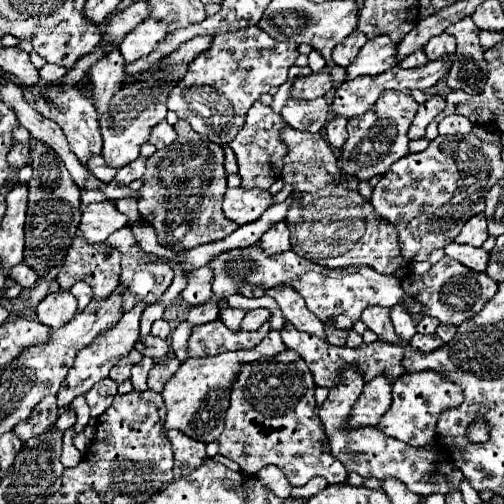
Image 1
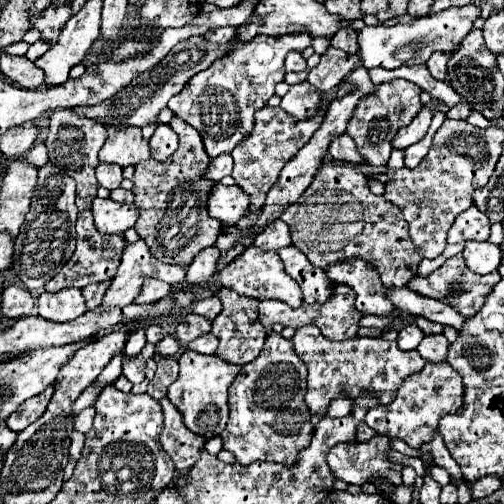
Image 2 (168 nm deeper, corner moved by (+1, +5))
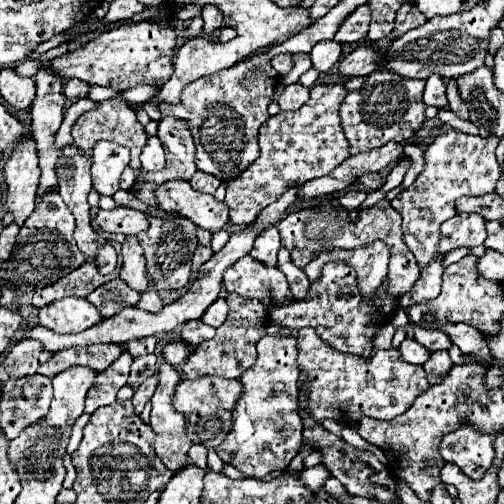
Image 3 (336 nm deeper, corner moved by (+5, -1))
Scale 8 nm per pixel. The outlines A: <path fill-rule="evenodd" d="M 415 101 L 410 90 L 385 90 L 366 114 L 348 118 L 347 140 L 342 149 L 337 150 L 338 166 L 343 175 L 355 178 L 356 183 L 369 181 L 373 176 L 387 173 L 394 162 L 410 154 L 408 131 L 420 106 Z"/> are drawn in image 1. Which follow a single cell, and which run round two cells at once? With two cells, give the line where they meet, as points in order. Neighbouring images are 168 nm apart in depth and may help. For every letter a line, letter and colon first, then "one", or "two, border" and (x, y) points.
A: one

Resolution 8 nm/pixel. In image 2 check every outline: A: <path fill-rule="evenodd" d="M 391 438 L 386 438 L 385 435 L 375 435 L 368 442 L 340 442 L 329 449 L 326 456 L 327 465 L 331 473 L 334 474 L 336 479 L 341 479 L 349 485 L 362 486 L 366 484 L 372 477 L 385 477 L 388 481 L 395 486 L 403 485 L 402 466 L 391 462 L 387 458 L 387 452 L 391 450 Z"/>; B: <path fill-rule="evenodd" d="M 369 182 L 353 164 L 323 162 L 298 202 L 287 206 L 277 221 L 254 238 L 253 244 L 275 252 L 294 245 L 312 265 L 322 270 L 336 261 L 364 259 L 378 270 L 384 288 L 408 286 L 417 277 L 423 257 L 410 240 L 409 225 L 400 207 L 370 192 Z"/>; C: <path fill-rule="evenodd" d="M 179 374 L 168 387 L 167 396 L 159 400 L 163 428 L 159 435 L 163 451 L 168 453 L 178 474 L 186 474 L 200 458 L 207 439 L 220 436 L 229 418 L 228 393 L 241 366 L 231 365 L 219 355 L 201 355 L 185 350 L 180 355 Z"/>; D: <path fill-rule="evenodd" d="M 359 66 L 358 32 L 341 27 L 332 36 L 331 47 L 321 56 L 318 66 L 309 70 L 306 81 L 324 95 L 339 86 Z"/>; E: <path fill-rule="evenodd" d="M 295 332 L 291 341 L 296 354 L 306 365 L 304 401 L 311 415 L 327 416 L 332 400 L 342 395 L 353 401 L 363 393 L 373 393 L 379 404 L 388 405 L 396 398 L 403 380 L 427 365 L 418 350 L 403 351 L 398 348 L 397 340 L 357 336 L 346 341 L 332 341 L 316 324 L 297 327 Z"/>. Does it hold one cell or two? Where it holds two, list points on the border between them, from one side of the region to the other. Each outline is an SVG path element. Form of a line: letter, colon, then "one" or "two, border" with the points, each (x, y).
A: one
B: two, border (279, 219), (289, 228), (291, 243)
C: two, border (167, 396), (181, 415), (183, 424), (206, 439)
D: two, border (331, 47), (334, 46), (347, 52), (358, 53)
E: one

